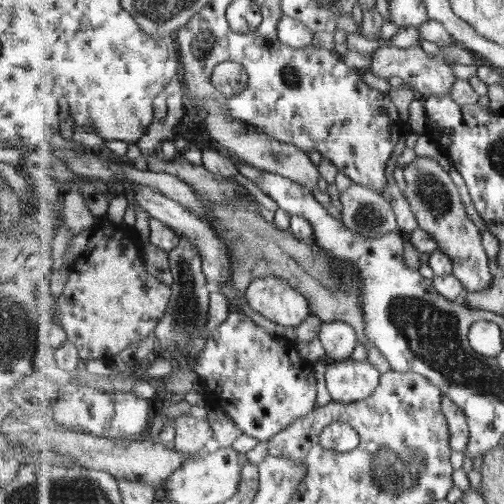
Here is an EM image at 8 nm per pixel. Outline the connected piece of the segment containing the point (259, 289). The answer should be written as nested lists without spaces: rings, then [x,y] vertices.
[[[263,276],[249,286],[253,310],[278,325],[298,327],[311,314],[312,302],[279,276]]]

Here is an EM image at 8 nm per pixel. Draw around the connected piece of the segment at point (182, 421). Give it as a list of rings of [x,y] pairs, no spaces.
[[[179,416],[173,421],[176,432],[175,448],[191,456],[202,454],[214,429],[207,420],[197,420],[193,416]]]

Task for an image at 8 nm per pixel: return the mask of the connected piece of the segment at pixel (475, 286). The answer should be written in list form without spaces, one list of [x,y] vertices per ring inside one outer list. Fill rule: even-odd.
[[[415,157],[404,167],[404,176],[405,196],[419,219],[420,228],[431,233],[440,250],[451,258],[454,263],[453,274],[464,285],[466,292],[485,291],[494,280],[489,268],[489,256],[481,244],[481,230],[469,218],[453,178],[439,166],[437,160],[429,157]]]

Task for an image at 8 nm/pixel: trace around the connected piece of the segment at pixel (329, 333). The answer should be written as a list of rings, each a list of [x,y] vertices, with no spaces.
[[[343,321],[323,322],[319,330],[319,341],[324,347],[325,361],[344,361],[352,358],[358,345],[358,334],[354,326]]]

